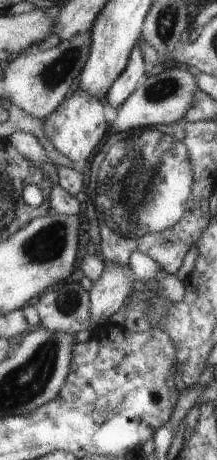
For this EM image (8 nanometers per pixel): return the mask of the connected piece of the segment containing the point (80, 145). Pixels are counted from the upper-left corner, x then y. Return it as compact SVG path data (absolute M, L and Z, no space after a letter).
M78 89L67 98L62 100L45 120L42 120L45 136L52 142L57 152L69 158L76 165L82 166L87 158L93 154L95 146L107 132L107 122L103 118L103 108L97 102L97 98L85 91Z

